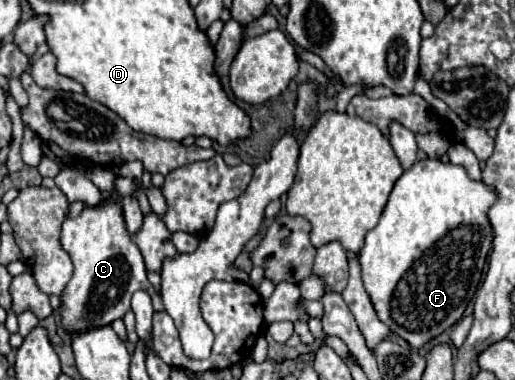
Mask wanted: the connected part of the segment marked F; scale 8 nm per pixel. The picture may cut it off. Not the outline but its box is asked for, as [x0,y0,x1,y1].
[359,157,495,349]

